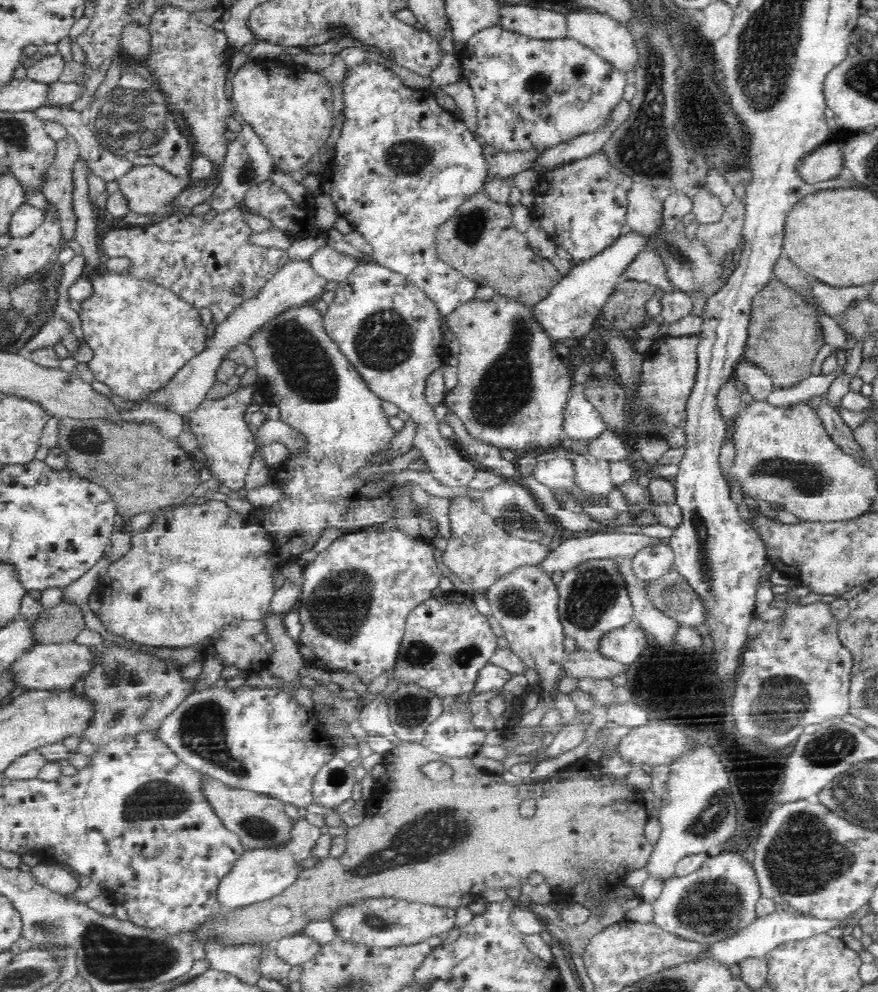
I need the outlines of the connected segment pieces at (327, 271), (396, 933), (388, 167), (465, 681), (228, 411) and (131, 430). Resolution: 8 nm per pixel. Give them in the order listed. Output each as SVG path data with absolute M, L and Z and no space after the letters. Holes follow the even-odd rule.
M333 246L320 247L309 258L313 269L326 280L343 281L360 263L352 255L344 255Z
M367 898L345 906L331 916L335 933L352 943L368 947L412 945L438 937L455 927L456 911L453 908L408 902L397 898Z
M366 60L362 64L348 68L344 82L343 105L345 107L343 108L343 116L345 119L341 135L337 138L334 145L335 155L327 168L320 174L322 194L332 197L334 204L337 206L339 216L350 220L353 228L362 234L372 245L373 253L370 259L380 264L380 266L385 266L394 272L400 273L412 285L426 293L426 296L430 297L430 300L438 307L441 317L444 318L446 314L450 314L450 312L458 308L461 304L474 299L474 292L480 287L478 283L469 278L467 279L464 275L456 271L456 269L438 258L436 249L434 248L434 238L438 226L450 220L460 206L462 206L462 203L466 202L467 198L484 190L484 184L486 183L486 157L482 153L482 147L462 120L457 118L452 112L441 107L431 87L428 91L408 87L402 83L400 77L392 69L389 69L381 63Z
M470 594L429 598L406 618L404 634L390 678L396 684L414 684L438 698L471 694L480 670L489 663L498 645L487 617L478 613ZM464 598L460 604L457 600Z
M256 385L238 387L232 394L220 400L205 399L197 408L188 412L183 419L190 420L190 432L198 440L197 448L206 454L206 467L212 473L212 478L218 480L218 489L238 492L245 488L250 466L254 462L258 448L257 437L246 424L244 415L248 406L253 404Z
M58 418L58 447L60 447L68 456L69 465L68 468L73 469L82 478L90 479L92 482L98 483L103 486L116 501L117 513L121 514L125 520L136 516L136 514L142 514L142 512L156 511L163 509L176 503L182 503L187 498L190 498L201 484L199 478L199 472L193 466L193 460L191 453L185 452L182 447L179 446L177 439L166 439L162 436L162 433L150 423L136 423L130 421L124 421L122 425L118 423L112 423L106 419L73 419L73 418Z

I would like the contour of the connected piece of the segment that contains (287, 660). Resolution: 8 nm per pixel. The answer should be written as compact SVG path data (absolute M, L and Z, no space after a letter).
M268 610L264 621L264 632L274 645L274 652L268 661L269 671L286 684L301 685L302 675L298 674L304 668L304 660L299 651L298 642L294 641L287 633L284 616L274 615Z

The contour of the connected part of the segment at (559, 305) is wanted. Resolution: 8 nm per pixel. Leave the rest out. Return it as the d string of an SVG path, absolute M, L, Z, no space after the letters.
M631 231L620 235L618 240L595 257L573 263L567 275L558 281L554 288L540 302L532 306L532 315L544 333L553 341L560 342L566 338L584 340L591 334L608 296L622 277L627 264L634 260L640 251L646 250L646 239Z

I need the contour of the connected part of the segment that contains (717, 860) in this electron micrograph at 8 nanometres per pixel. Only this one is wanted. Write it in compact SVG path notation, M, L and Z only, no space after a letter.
M717 851L698 871L664 880L658 900L652 904L653 921L680 938L702 945L725 940L752 924L760 898L760 886L752 864L741 853Z

